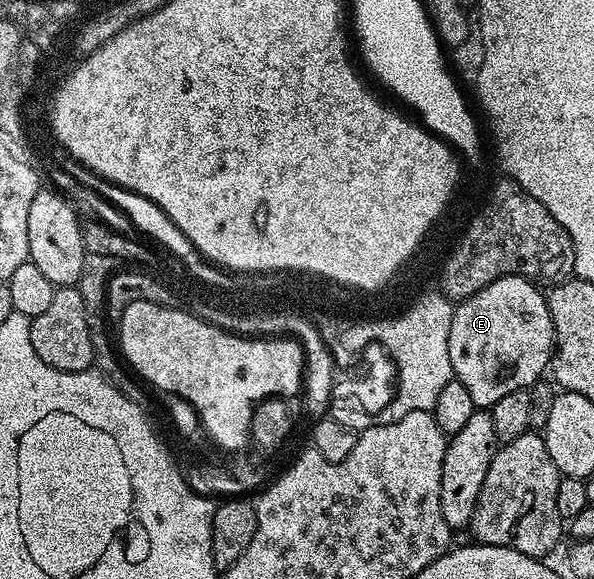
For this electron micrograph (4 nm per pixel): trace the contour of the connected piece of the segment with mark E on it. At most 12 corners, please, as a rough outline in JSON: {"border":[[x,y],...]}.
{"border":[[502,277],[455,305],[449,363],[477,407],[548,372],[544,290]]}

